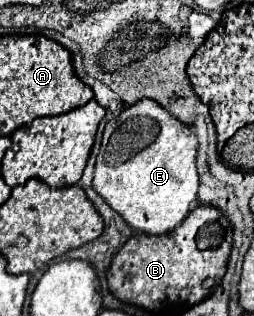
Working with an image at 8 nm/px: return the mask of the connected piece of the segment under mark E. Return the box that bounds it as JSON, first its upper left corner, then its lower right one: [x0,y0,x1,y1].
[92,98,198,234]

